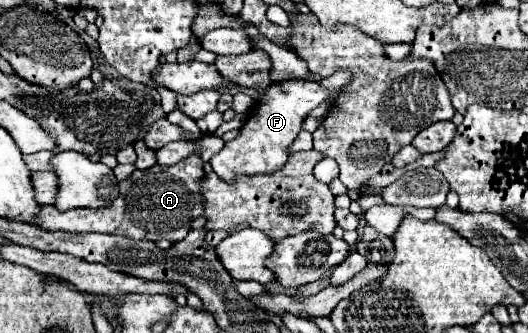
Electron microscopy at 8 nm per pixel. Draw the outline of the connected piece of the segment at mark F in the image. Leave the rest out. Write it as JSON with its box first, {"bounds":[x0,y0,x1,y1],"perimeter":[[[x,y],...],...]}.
{"bounds":[210,79,342,183],"perimeter":[[[294,79],[272,83],[258,99],[258,105],[254,105],[254,109],[250,111],[244,127],[240,129],[240,135],[234,141],[228,141],[224,149],[210,159],[212,170],[226,183],[236,183],[240,175],[250,177],[276,173],[288,161],[288,149],[298,137],[308,113],[322,103],[334,103],[340,93],[342,89],[322,87],[318,81]]]}

